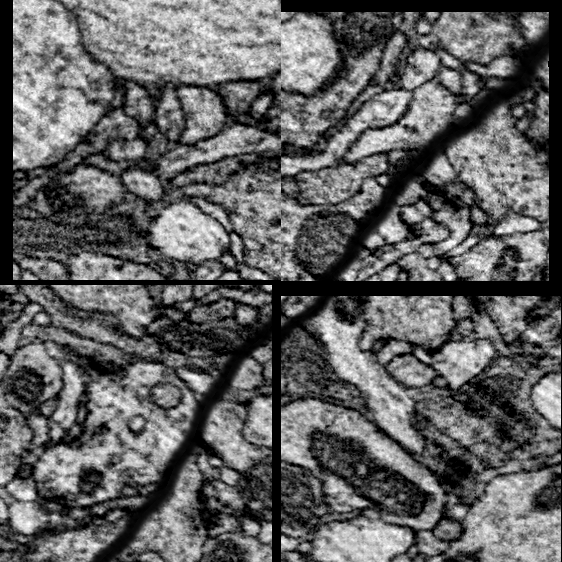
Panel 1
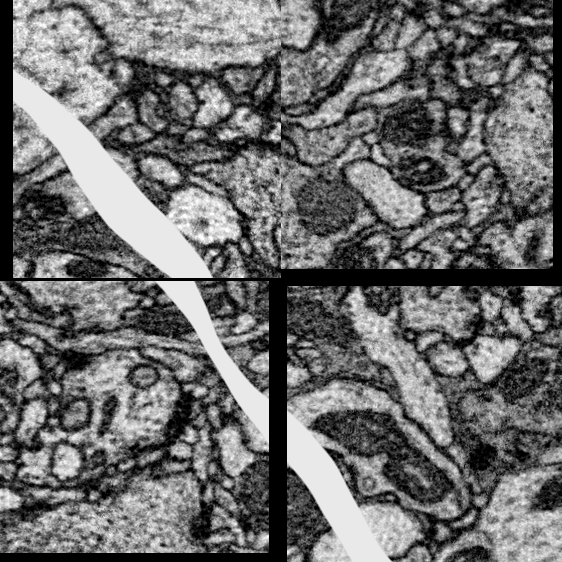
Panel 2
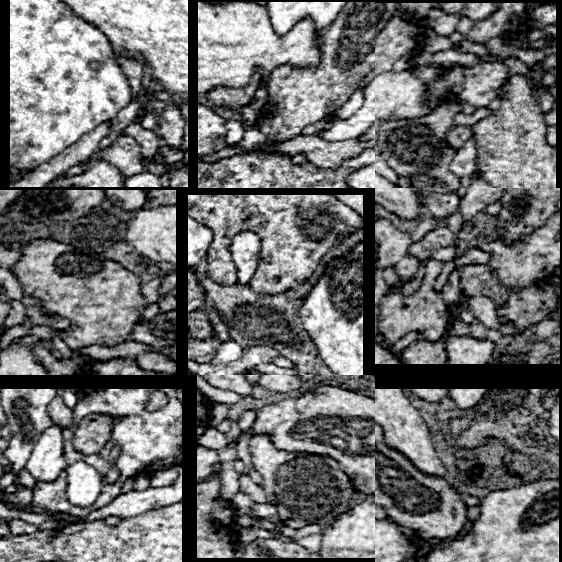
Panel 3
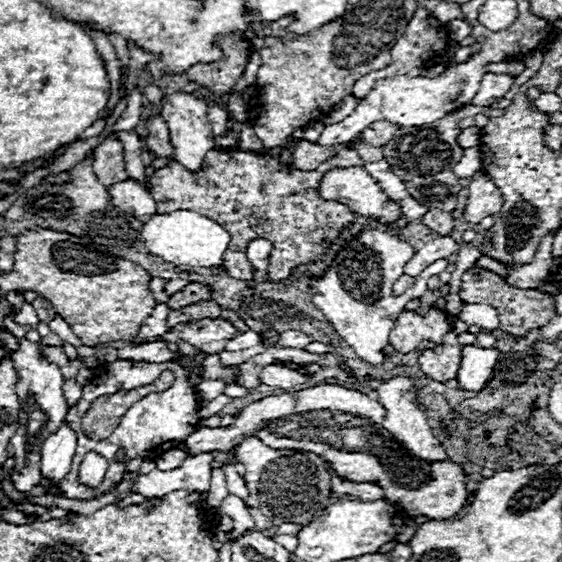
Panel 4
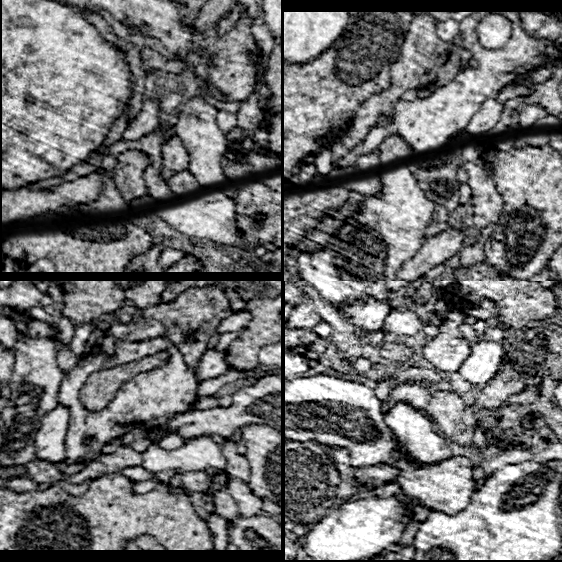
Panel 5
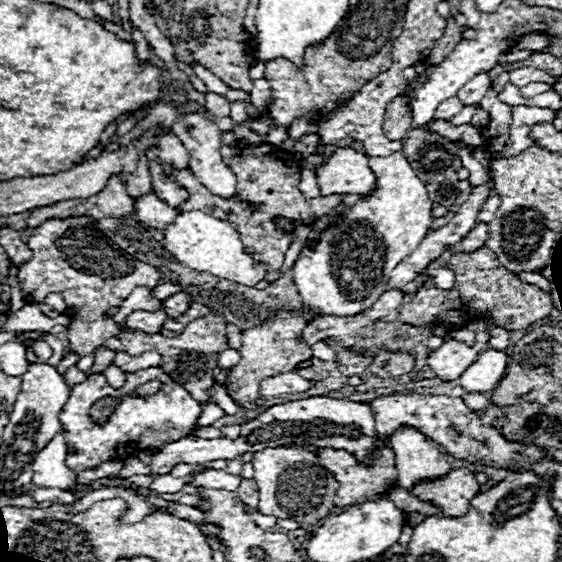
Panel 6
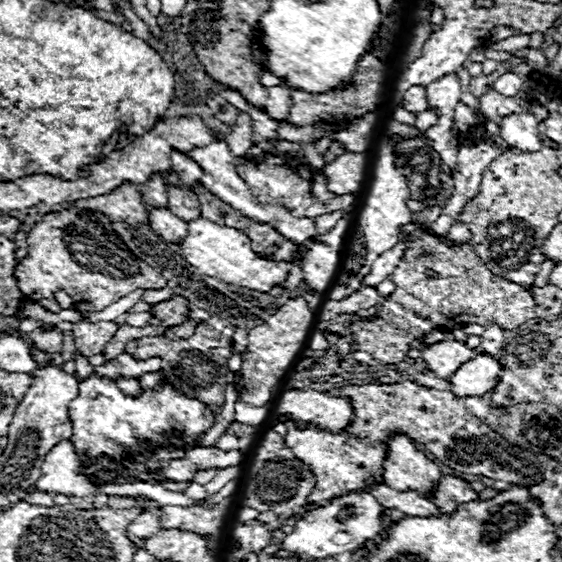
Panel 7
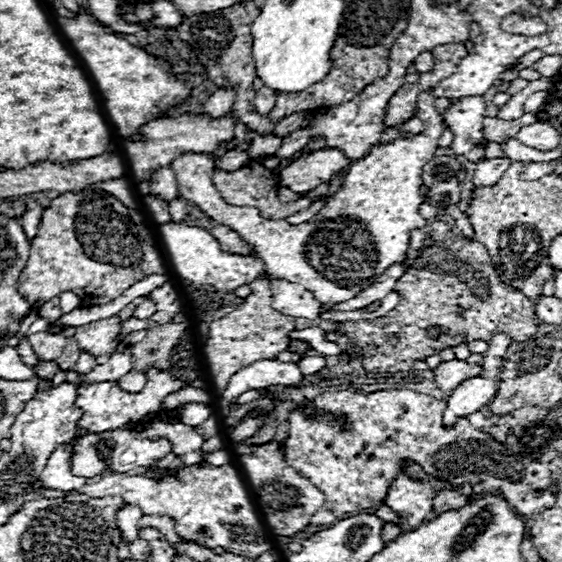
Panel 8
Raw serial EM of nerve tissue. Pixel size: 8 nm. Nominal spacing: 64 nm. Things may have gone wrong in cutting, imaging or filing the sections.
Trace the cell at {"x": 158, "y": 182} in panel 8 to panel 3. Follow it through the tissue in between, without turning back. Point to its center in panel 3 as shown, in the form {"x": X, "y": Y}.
{"x": 171, "y": 124}

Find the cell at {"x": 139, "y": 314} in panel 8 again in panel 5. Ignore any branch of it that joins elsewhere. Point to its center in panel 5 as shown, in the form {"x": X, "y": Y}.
{"x": 148, "y": 293}

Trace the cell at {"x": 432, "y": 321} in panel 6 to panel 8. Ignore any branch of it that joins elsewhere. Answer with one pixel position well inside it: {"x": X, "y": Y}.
{"x": 452, "y": 294}

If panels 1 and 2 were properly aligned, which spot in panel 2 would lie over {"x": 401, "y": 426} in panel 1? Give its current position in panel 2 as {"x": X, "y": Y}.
{"x": 428, "y": 413}

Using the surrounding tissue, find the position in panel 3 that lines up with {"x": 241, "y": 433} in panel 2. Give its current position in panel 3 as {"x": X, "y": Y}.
{"x": 270, "y": 434}

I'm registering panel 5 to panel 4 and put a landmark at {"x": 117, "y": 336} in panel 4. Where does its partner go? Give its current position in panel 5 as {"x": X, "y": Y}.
{"x": 115, "y": 307}

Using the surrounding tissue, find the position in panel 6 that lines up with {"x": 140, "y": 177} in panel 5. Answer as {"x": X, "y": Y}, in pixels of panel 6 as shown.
{"x": 137, "y": 168}

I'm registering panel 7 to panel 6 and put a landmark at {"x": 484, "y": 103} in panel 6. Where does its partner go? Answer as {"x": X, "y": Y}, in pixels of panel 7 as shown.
{"x": 461, "y": 97}

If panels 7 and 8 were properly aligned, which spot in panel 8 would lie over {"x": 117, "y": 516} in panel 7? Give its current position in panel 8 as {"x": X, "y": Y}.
{"x": 112, "y": 501}

